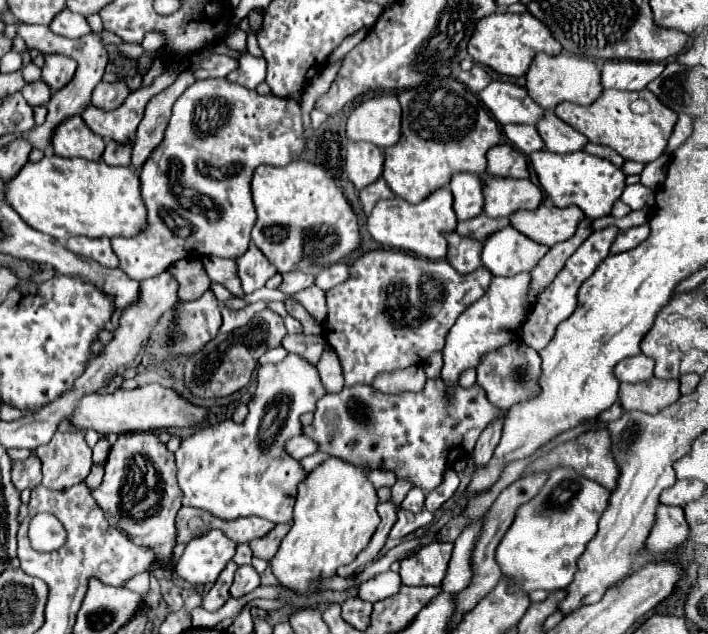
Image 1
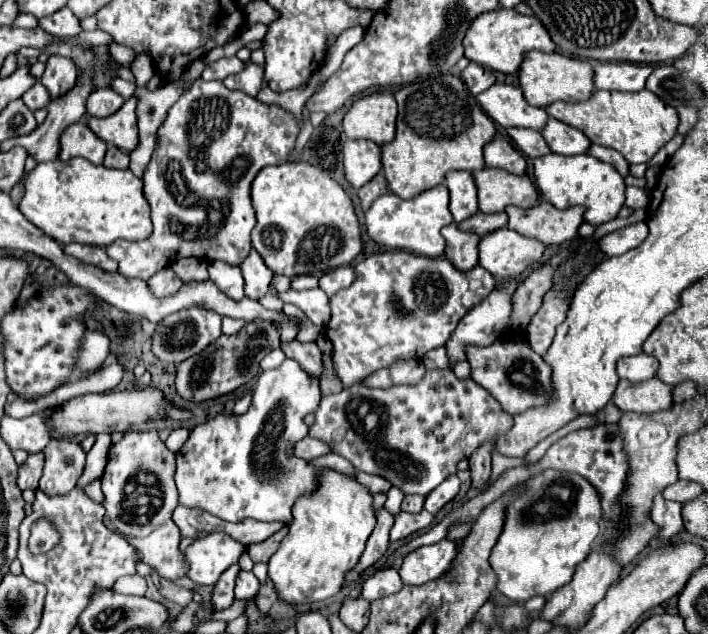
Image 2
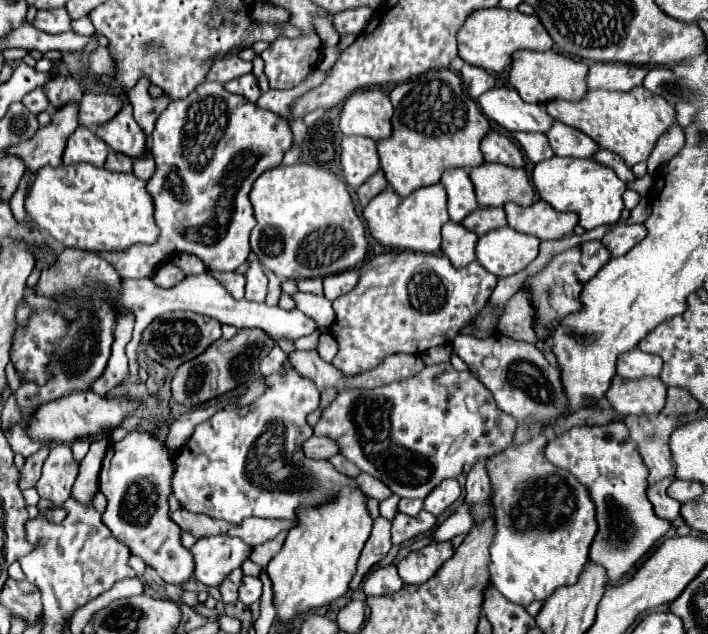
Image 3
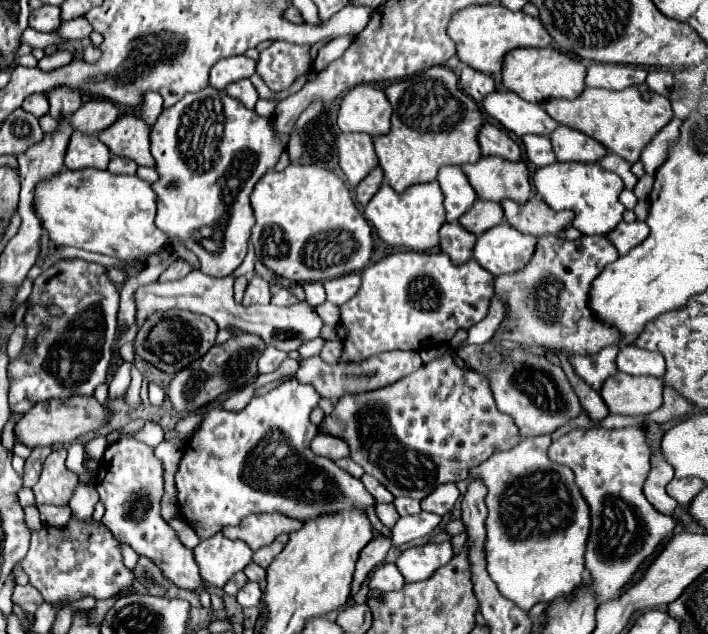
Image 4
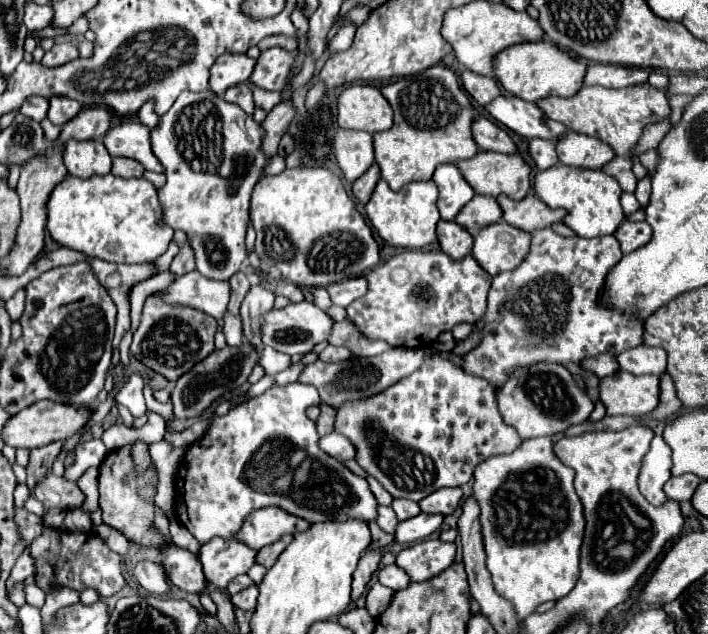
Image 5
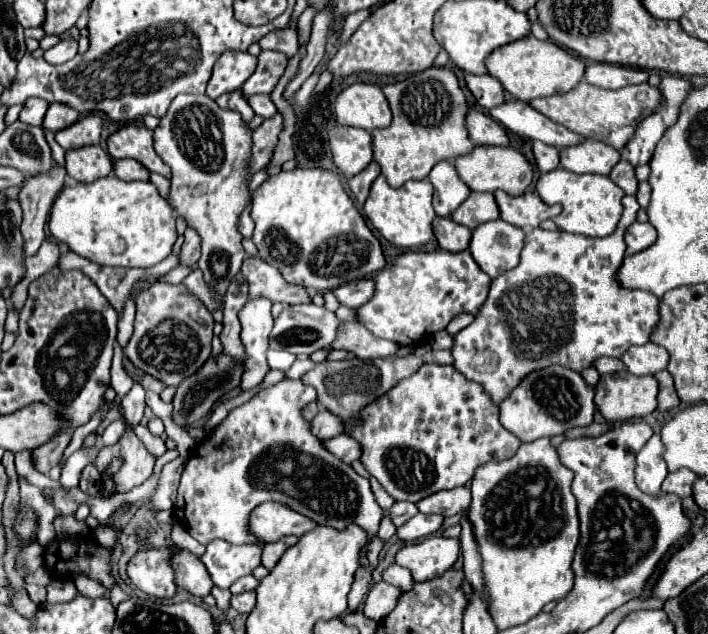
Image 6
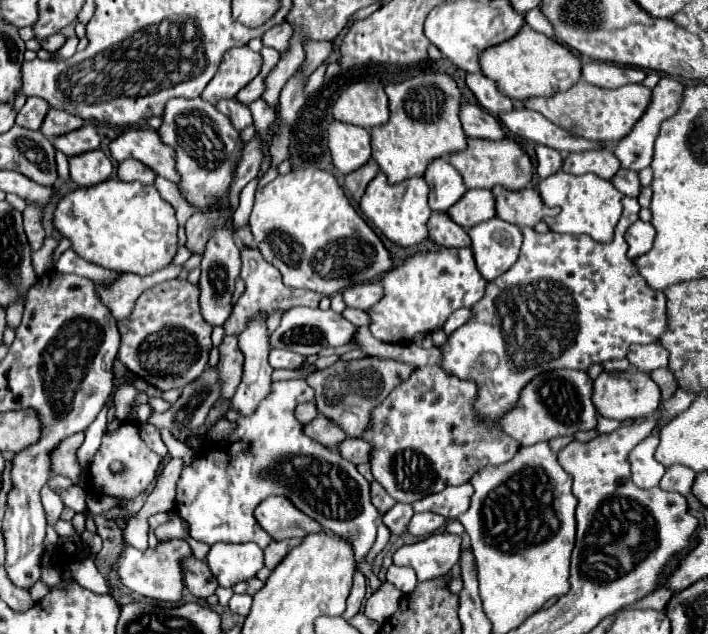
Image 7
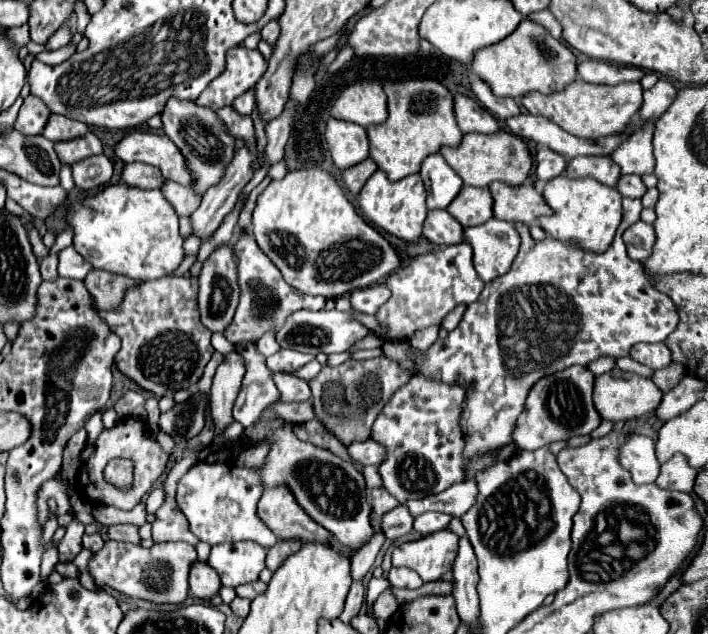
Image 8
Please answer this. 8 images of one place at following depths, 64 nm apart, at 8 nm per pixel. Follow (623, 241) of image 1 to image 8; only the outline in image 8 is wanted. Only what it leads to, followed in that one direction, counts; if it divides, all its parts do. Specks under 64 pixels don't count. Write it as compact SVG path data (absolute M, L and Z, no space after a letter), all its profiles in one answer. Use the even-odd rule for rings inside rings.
M638 220L636 224L632 224L624 232L624 242L626 242L626 248L628 248L628 256L632 260L638 260L638 262L646 260L652 254L654 240L656 240L654 226L646 224L642 220Z

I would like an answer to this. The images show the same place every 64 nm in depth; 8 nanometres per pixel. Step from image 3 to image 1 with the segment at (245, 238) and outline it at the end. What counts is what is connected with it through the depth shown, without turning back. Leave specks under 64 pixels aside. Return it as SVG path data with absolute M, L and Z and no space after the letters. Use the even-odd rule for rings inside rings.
M226 78L196 80L174 104L164 140L154 148L140 170L142 200L148 210L146 228L140 236L114 238L112 248L120 258L120 268L134 280L146 280L162 274L172 262L186 256L238 258L250 244L250 230L256 210L250 194L252 172L260 164L286 166L302 156L306 148L300 104L274 94L260 96L256 90L230 84Z

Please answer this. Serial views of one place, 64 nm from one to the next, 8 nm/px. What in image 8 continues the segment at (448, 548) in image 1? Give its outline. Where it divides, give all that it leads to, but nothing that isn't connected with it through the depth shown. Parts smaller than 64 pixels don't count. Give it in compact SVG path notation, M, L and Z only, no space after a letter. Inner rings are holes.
M440 530L420 540L406 542L394 548L392 564L416 570L424 582L440 580L454 564L458 540L454 532Z

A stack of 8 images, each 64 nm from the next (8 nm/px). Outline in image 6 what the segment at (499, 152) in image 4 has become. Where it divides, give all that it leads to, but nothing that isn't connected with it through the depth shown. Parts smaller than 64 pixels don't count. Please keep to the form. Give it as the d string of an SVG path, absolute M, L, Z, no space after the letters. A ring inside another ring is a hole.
M480 110L468 112L466 126L468 126L468 134L476 146L508 146L510 144L506 130Z

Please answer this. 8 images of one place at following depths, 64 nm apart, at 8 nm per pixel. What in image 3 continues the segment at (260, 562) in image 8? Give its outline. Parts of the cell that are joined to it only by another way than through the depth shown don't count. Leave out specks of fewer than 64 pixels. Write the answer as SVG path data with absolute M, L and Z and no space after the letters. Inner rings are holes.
M216 534L200 538L192 548L194 580L206 586L218 586L234 568L250 556L250 546L238 538Z

